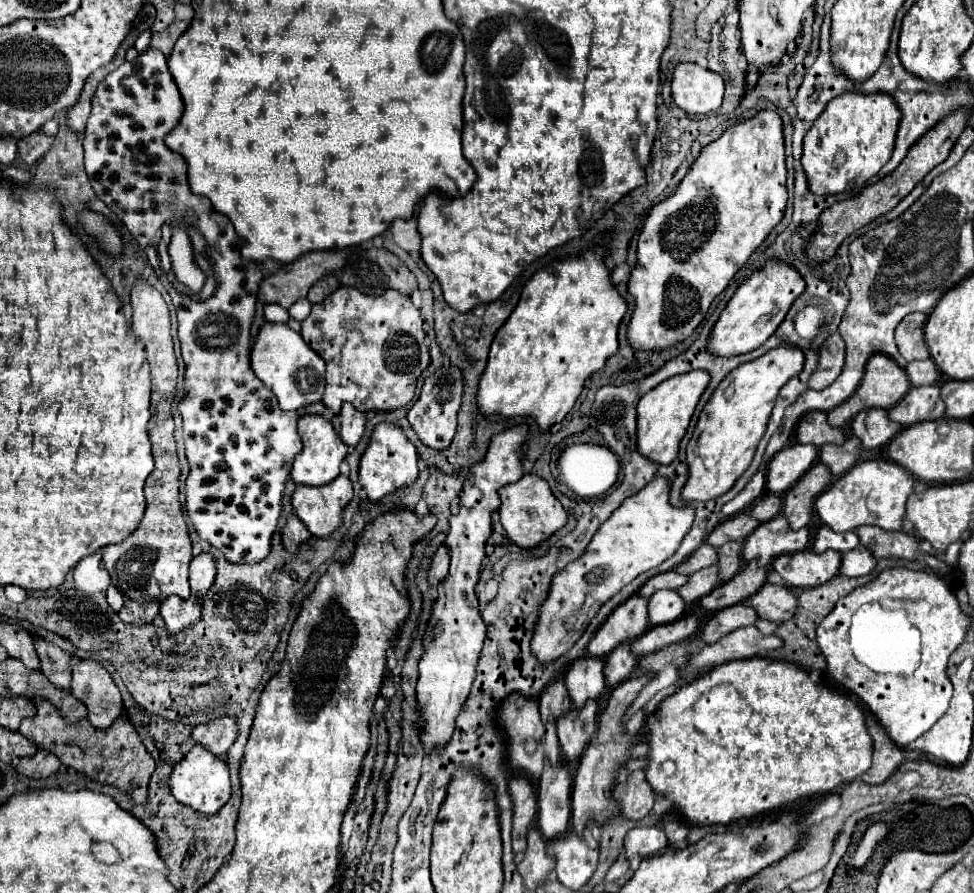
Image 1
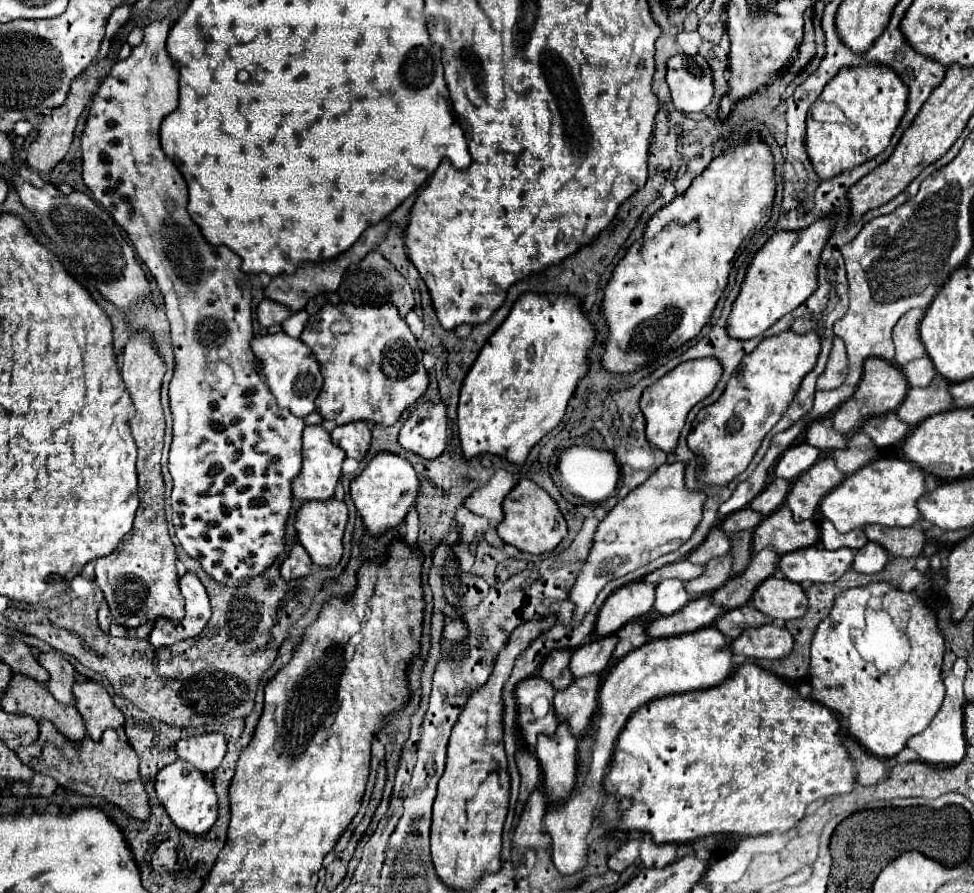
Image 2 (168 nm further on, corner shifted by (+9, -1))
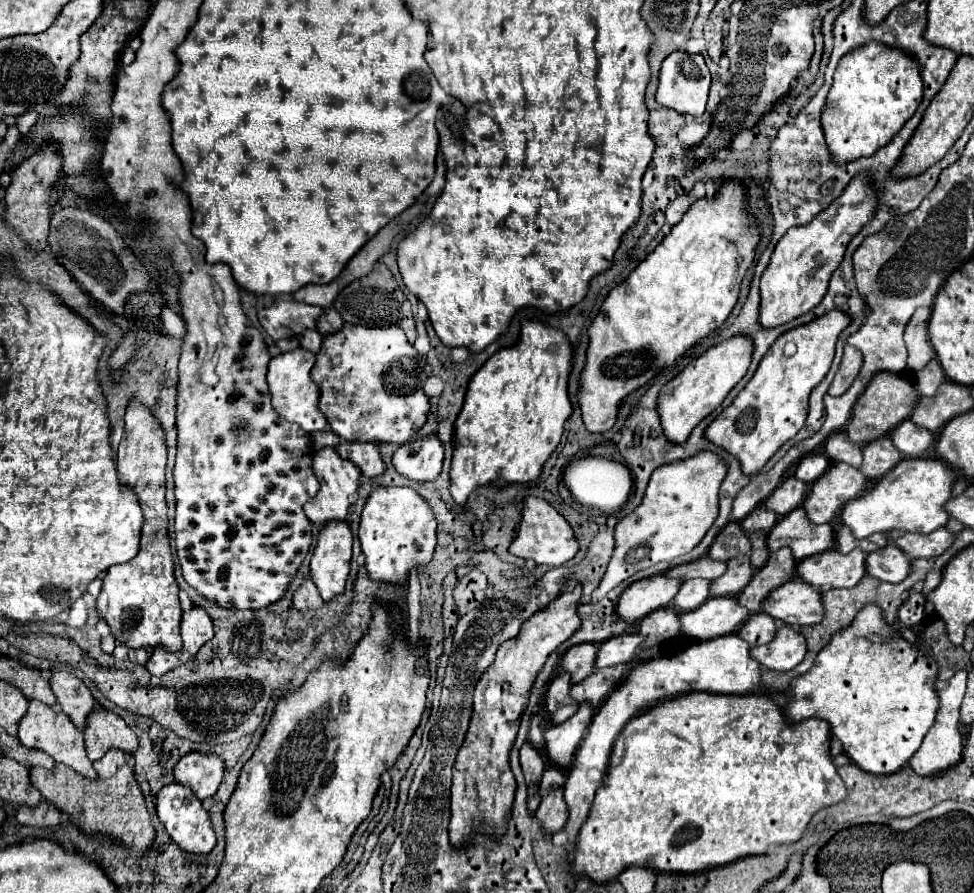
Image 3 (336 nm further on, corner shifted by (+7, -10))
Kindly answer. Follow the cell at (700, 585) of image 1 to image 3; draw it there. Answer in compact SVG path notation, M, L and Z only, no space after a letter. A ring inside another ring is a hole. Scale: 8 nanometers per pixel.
M739 556L739 558L729 560L727 562L727 572L711 582L711 590L709 590L711 598L737 596L749 584L753 572L755 570L751 568L747 556Z

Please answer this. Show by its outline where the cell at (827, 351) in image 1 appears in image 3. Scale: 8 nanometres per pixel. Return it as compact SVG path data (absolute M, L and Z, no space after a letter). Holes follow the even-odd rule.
M845 346L843 350L843 360L839 364L839 370L829 386L829 394L831 396L841 396L851 384L853 380L857 378L859 370L861 370L861 364L863 364L863 356L859 354L859 350L855 350L853 346Z

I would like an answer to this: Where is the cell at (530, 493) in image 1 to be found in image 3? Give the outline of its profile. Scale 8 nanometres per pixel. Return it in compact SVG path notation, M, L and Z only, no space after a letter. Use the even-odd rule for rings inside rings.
M527 496L521 510L521 524L517 528L517 536L513 538L509 552L527 560L533 560L535 564L549 564L549 566L561 566L569 562L579 550L577 540L573 538L573 530L567 524L567 520L543 498Z

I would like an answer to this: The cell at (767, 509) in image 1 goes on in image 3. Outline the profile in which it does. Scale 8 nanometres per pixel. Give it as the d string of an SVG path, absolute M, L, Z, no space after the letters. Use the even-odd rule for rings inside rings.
M787 478L775 492L765 500L765 508L775 512L777 516L785 516L797 506L801 506L805 494L807 494L807 484L799 482L797 478Z

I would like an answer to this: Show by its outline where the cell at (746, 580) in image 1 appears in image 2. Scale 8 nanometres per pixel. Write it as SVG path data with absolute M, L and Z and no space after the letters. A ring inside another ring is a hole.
M767 547L759 553L755 553L751 557L749 567L743 573L739 573L737 577L727 581L723 587L719 587L713 593L713 601L727 609L747 605L751 601L755 589L777 571L777 561L779 561L779 555L773 547Z

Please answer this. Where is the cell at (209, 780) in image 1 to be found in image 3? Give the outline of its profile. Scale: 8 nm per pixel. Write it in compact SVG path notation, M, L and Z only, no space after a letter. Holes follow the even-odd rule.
M171 782L171 784L163 786L157 792L157 816L163 822L163 826L167 828L169 836L183 850L193 852L193 854L207 854L207 852L213 850L215 832L213 832L213 824L209 820L209 812L203 808L203 804L195 796L195 792L191 792L187 786L181 786L177 782Z

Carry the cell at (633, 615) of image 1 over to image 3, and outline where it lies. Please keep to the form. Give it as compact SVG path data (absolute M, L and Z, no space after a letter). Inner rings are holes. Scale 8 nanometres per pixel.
M651 576L631 584L621 594L615 608L619 620L637 622L659 608L669 608L671 598L679 590L679 584L681 584L679 580L673 580L667 576Z

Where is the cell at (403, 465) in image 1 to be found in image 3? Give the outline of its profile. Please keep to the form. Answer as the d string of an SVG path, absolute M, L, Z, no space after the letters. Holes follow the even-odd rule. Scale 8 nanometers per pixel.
M383 486L381 490L373 490L361 512L359 540L371 578L403 584L411 568L421 568L431 560L437 544L433 510L411 486Z

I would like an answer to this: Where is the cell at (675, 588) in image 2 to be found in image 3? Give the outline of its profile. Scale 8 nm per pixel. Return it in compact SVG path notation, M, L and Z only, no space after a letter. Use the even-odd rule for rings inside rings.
M685 580L673 598L673 608L677 612L689 612L699 608L707 598L709 598L709 584L707 580Z

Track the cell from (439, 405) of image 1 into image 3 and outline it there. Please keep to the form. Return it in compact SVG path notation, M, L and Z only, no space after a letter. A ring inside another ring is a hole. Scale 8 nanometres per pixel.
M429 434L425 438L401 444L393 454L393 466L409 480L427 482L441 474L443 454L443 444L437 434Z

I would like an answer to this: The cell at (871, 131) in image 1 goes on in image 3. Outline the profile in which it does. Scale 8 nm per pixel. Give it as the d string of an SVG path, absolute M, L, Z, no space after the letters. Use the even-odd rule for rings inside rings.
M869 42L865 46L851 50L847 56L841 58L833 76L833 86L827 94L827 102L835 102L835 108L829 110L825 106L821 114L823 134L833 162L847 164L863 156L873 156L879 148L887 146L891 138L895 138L895 134L903 128L907 118L915 114L921 98L923 82L919 78L919 64L911 62L907 54L903 54L901 50L887 50L887 46L879 46L879 42Z

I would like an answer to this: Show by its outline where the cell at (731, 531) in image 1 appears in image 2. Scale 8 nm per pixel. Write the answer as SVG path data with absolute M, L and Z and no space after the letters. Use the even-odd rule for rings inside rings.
M745 507L745 509L735 511L733 515L725 517L723 523L721 523L721 529L731 535L731 533L737 533L737 531L745 531L745 529L757 527L757 525L761 523L761 519L763 519L761 513L757 513L757 511L749 509L749 507Z

